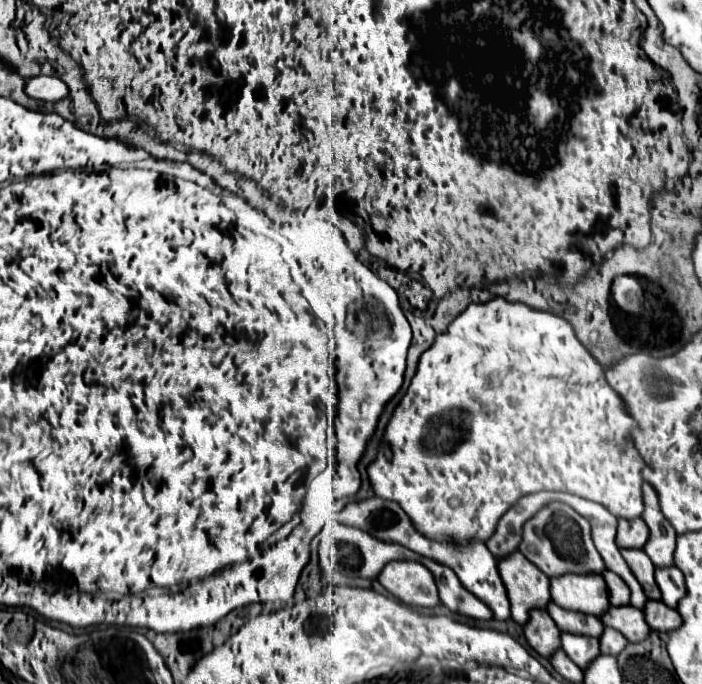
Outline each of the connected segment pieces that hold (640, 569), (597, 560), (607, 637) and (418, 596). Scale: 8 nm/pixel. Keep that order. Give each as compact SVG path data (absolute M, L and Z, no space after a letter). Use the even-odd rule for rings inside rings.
M622 549L622 555L626 559L626 563L630 565L632 573L636 575L636 579L640 581L644 593L648 595L648 599L660 599L660 589L654 581L654 563L650 563L650 557L642 551L642 549Z
M550 503L550 507L544 507L538 515L534 515L534 519L530 519L530 523L526 523L522 547L518 551L548 577L568 573L590 575L606 571L604 559L592 541L590 521L564 503Z
M612 627L604 629L602 639L600 639L600 647L602 647L604 655L620 655L626 649L626 645L628 645L628 641L622 633L614 631Z
M390 561L378 581L396 599L414 607L436 607L440 603L434 575L416 561Z

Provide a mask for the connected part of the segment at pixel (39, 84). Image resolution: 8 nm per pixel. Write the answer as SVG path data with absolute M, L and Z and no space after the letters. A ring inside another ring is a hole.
M32 77L26 81L26 93L40 101L62 101L70 95L68 85L58 77Z

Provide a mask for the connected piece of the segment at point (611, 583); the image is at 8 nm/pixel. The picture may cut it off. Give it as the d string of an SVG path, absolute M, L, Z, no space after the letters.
M606 571L604 573L604 579L606 579L606 585L608 585L610 605L612 607L628 605L630 603L630 589L628 589L628 585L618 575L614 575L612 571Z

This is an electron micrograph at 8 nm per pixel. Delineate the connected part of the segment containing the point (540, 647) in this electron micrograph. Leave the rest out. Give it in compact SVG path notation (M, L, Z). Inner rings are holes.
M532 611L530 623L526 623L524 627L524 635L532 649L546 659L552 657L556 649L560 649L562 631L558 631L554 619L550 619L546 611Z

